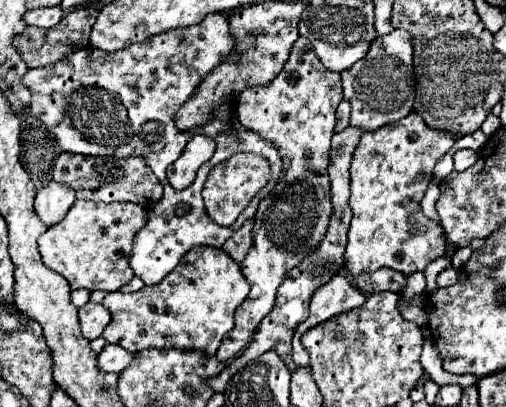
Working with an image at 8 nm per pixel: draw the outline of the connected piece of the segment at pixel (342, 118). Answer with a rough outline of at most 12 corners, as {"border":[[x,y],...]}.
{"border":[[341,101],[337,107],[337,127],[343,131],[349,127],[351,105]]}

